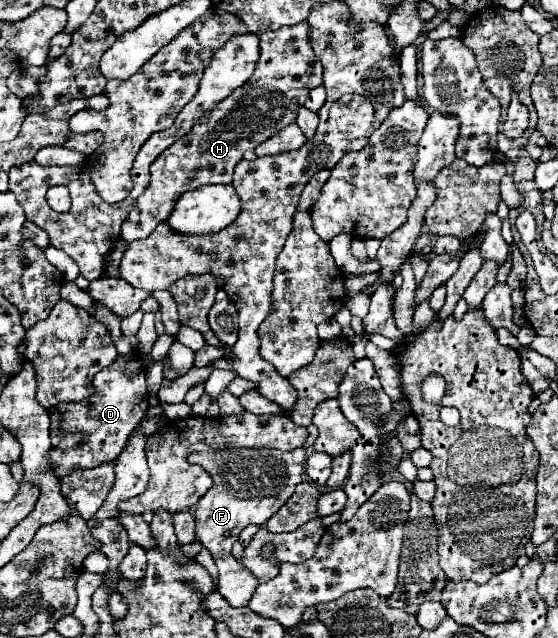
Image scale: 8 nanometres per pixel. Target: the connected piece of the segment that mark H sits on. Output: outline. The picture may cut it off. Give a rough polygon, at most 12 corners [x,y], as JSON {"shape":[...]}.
{"shape":[[307,20],[261,36],[251,80],[151,164],[123,222],[147,238],[293,124],[323,68]]}

